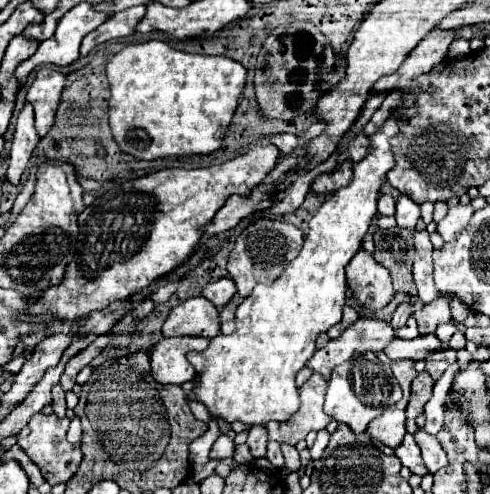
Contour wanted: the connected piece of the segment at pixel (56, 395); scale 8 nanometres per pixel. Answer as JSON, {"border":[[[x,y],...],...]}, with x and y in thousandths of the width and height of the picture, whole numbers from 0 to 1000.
{"border":[[[112,779],[108,783],[108,828],[112,828],[112,840],[116,844],[133,844],[133,791],[124,787],[124,779]]]}

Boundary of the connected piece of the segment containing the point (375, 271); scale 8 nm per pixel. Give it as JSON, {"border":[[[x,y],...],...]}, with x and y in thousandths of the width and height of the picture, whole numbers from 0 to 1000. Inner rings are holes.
{"border":[[[741,504],[708,536],[708,573],[724,605],[749,626],[778,626],[806,597],[790,545]]]}

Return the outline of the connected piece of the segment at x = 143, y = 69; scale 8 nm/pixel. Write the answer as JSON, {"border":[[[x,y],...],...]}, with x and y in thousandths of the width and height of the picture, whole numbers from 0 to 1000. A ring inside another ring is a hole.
{"border":[[[333,83],[259,91],[218,128],[231,277],[247,306],[296,326],[439,310],[484,221],[500,156],[500,136],[467,115],[373,107]]]}

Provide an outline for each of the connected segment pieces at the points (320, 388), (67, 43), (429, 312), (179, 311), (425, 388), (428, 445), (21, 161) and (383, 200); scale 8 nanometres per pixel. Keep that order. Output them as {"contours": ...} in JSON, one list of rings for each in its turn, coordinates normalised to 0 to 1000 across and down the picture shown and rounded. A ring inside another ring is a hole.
{"contours":[[[[643,755],[614,783],[614,824],[610,832],[582,856],[549,856],[549,889],[565,897],[602,901],[622,889],[631,872],[655,872],[676,856],[676,844],[659,836],[659,808],[667,791],[667,771]]],[[[161,6],[157,14],[149,14],[145,22],[137,22],[137,26],[129,30],[129,38],[120,43],[112,71],[108,71],[104,79],[88,83],[88,87],[76,95],[71,111],[59,115],[55,123],[47,123],[47,128],[35,136],[35,164],[43,164],[39,176],[51,172],[59,148],[63,148],[71,136],[80,136],[80,132],[104,128],[104,132],[116,132],[116,136],[133,136],[133,132],[145,132],[149,123],[157,123],[157,119],[161,119],[161,91],[165,91],[165,79],[169,79],[178,67],[186,67],[190,59],[198,59],[206,47],[214,47],[218,34],[222,34],[222,26],[198,26],[198,22],[190,22],[190,14],[186,14],[182,6]]],[[[900,597],[900,601],[892,601],[888,609],[871,613],[863,626],[847,630],[843,642],[851,646],[855,678],[880,678],[880,674],[888,674],[892,658],[900,658],[900,654],[916,654],[916,650],[920,650],[916,605]]],[[[390,601],[349,626],[333,654],[337,682],[439,682],[447,674],[447,634],[418,601]]],[[[863,751],[847,763],[843,783],[839,783],[839,808],[831,820],[831,848],[847,848],[863,836],[867,816],[880,808],[884,779],[888,779],[888,771],[880,767],[880,759],[871,751]]],[[[855,868],[855,872],[847,877],[847,893],[851,893],[855,909],[859,909],[863,937],[867,937],[871,953],[876,953],[880,962],[916,937],[916,933],[912,933],[912,921],[908,921],[908,913],[900,909],[900,901],[896,901],[896,893],[892,893],[888,881],[876,881],[876,877],[867,877],[863,868]]],[[[51,209],[35,237],[35,257],[31,257],[31,277],[18,310],[18,342],[14,342],[14,366],[27,374],[39,374],[39,362],[63,322],[63,310],[71,294],[80,289],[80,273],[67,257],[67,217]]],[[[798,395],[773,399],[773,431],[778,435],[806,435],[806,403]]]]}

